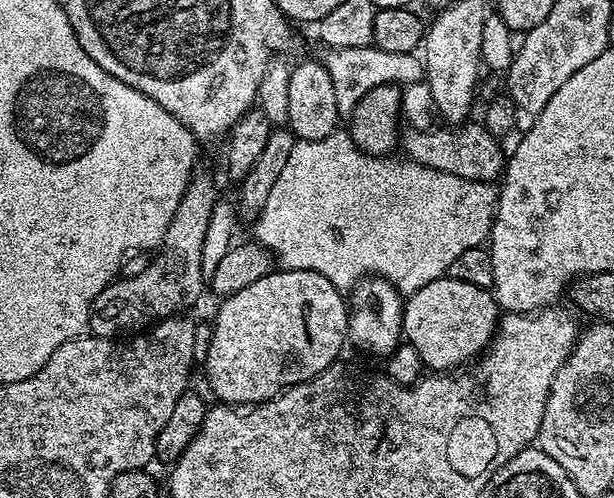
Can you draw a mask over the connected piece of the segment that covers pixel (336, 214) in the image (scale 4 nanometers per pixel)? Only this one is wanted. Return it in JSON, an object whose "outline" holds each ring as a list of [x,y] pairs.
{"outline":[[[348,131],[331,133],[326,135],[326,139],[297,140],[294,151],[290,151],[290,159],[286,162],[286,167],[282,167],[282,175],[278,175],[278,183],[274,183],[274,188],[271,189],[270,196],[266,199],[266,207],[262,207],[260,214],[254,218],[255,240],[272,254],[281,270],[318,271],[318,275],[326,275],[326,279],[330,279],[330,283],[334,283],[334,287],[341,291],[355,289],[357,282],[362,282],[371,275],[373,278],[384,278],[401,295],[410,295],[414,291],[426,287],[426,283],[445,276],[450,263],[454,263],[454,259],[458,259],[458,255],[462,255],[462,251],[479,249],[489,240],[492,220],[496,217],[497,186],[486,181],[467,181],[458,175],[450,175],[420,165],[417,161],[404,159],[400,162],[395,161],[394,158],[395,156],[392,155],[365,153],[354,143],[352,134]]]}

